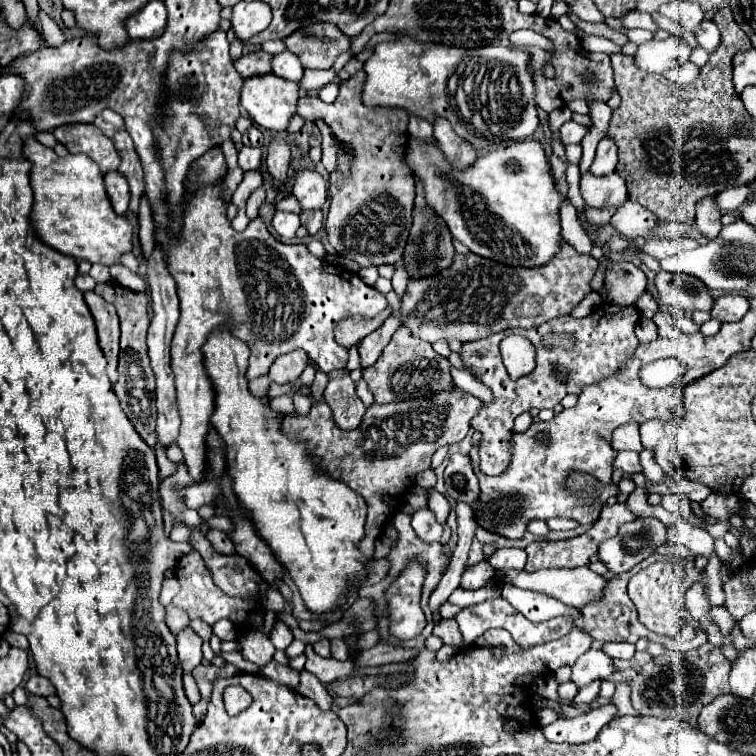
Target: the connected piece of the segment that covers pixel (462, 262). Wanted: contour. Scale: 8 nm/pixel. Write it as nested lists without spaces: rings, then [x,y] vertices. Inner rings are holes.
[[[566,239],[560,241],[560,251],[556,259],[544,267],[502,267],[496,261],[484,259],[480,255],[456,253],[452,259],[452,267],[444,271],[436,271],[436,275],[428,275],[426,279],[408,279],[406,293],[402,297],[402,323],[420,339],[428,343],[436,343],[438,339],[458,339],[462,343],[482,339],[494,335],[498,331],[510,328],[536,327],[542,323],[564,315],[590,293],[590,279],[598,269],[598,261],[590,253],[578,253]]]

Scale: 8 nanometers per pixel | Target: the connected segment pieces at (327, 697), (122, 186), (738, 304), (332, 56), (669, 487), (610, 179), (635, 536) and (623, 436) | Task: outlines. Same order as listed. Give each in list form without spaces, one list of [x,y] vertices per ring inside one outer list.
[[[306,669],[300,671],[300,687],[298,691],[304,697],[310,697],[322,711],[330,711],[332,709],[332,695],[328,693],[328,689],[318,681],[318,677]]]
[[[112,171],[112,173],[104,175],[104,185],[106,185],[106,191],[108,191],[108,197],[112,201],[114,211],[116,213],[126,213],[128,203],[130,203],[128,181],[118,171]]]
[[[722,295],[714,301],[712,317],[718,321],[740,321],[750,307],[750,301],[742,295]]]
[[[312,23],[288,35],[284,43],[306,69],[330,69],[340,53],[350,47],[352,39],[334,23]]]
[[[666,477],[666,483],[660,483],[660,485],[646,485],[646,489],[654,491],[654,493],[660,493],[660,495],[682,493],[690,501],[698,501],[698,503],[704,501],[712,493],[702,483],[696,483],[696,481],[690,481],[690,479],[672,479],[672,477]]]
[[[586,173],[580,177],[580,191],[590,207],[618,207],[628,199],[626,183],[616,173],[604,177]]]
[[[634,519],[632,523],[622,523],[620,531],[600,543],[600,561],[614,573],[630,571],[642,559],[650,557],[656,547],[668,541],[668,527],[656,519]]]
[[[626,423],[620,425],[614,431],[612,437],[612,447],[614,449],[630,449],[630,451],[642,451],[642,443],[640,443],[640,433],[638,433],[638,423]]]

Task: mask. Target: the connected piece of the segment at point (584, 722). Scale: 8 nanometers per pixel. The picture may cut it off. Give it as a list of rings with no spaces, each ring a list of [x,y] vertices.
[[[612,703],[600,705],[574,719],[558,719],[544,727],[544,735],[554,743],[588,743],[596,739],[598,731],[616,717],[618,709]]]

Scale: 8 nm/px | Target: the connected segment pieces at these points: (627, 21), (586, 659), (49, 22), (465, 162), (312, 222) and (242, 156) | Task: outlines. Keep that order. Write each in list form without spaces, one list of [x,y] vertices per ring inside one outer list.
[[[630,11],[630,13],[620,17],[620,23],[624,29],[632,29],[632,27],[642,27],[642,29],[650,29],[650,31],[658,29],[652,15],[644,13],[644,11]]]
[[[590,649],[572,667],[572,681],[578,687],[584,687],[584,685],[588,685],[594,679],[606,679],[612,673],[614,673],[612,657],[608,657],[600,649]]]
[[[40,13],[40,29],[42,29],[42,35],[44,35],[44,47],[60,47],[64,41],[66,41],[66,35],[64,31],[60,29],[60,25],[46,13]]]
[[[436,117],[434,121],[434,139],[438,141],[448,161],[458,169],[470,167],[472,161],[478,157],[478,151],[472,149],[472,145],[466,139],[460,139],[460,135],[452,131],[452,125],[448,125],[444,117]]]
[[[302,211],[300,213],[300,221],[308,229],[310,235],[316,235],[322,229],[324,215],[322,215],[322,211]]]
[[[243,146],[238,153],[238,165],[242,167],[242,171],[248,169],[258,169],[262,163],[262,149],[260,147]]]

